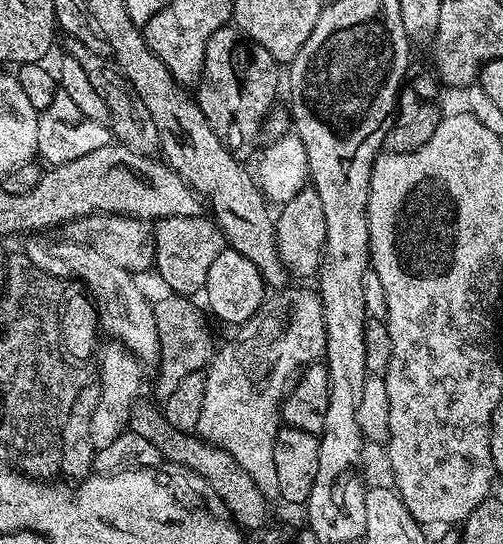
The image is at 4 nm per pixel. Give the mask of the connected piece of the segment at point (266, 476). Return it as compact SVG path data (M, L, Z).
M287 290L272 294L265 305L234 332L236 335L224 347L222 344L216 350L205 371L205 401L201 407L201 421L197 428L200 439L227 450L267 497L279 494L277 465L273 465L273 445L281 426L283 401L303 368L320 362L327 350L322 299L314 290Z

